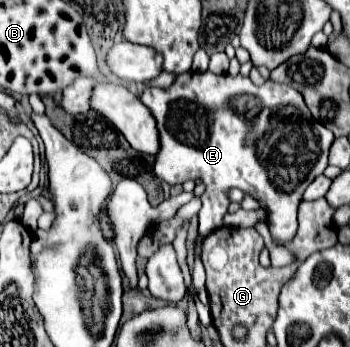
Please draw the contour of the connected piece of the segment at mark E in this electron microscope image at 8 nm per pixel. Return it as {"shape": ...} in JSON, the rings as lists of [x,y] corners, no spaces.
{"shape":[[[186,72],[174,80],[168,90],[146,88],[140,96],[142,104],[154,114],[160,150],[154,162],[154,174],[168,184],[184,184],[186,180],[202,178],[206,190],[202,194],[200,232],[208,236],[212,230],[222,227],[223,217],[228,208],[228,190],[240,188],[266,210],[266,224],[276,246],[284,246],[296,236],[298,230],[298,204],[306,186],[324,172],[328,166],[328,148],[334,140],[334,134],[312,118],[310,110],[304,104],[304,98],[298,90],[288,84],[278,84],[266,80],[262,86],[250,82],[248,76],[230,76],[230,74],[212,74],[212,72]]]}

